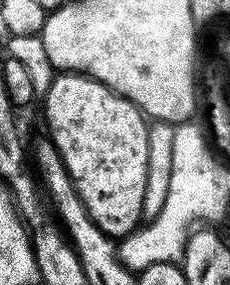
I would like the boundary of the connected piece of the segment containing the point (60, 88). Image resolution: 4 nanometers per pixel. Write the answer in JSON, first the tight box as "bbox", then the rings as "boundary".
{"bbox":[43,72,150,238],"boundary":[[[75,72],[54,75],[49,89],[43,95],[43,101],[45,120],[49,123],[47,136],[62,156],[87,214],[110,238],[131,235],[143,220],[141,207],[147,182],[147,134],[150,125],[141,109],[136,108],[125,96],[103,86],[98,80]]]}

